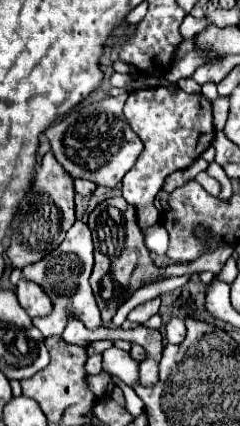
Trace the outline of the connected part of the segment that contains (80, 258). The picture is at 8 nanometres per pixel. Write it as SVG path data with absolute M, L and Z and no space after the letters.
M75 221L73 227L67 231L63 243L59 247L55 247L55 251L51 251L49 255L45 255L41 259L41 263L29 263L23 269L23 279L27 281L35 281L43 287L43 291L47 291L51 303L53 303L53 311L49 317L45 317L45 323L35 323L35 327L45 335L61 335L63 329L67 327L69 317L77 317L79 321L83 321L83 325L87 329L99 329L101 327L101 313L99 307L95 303L91 285L89 285L89 277L93 271L93 239L91 239L91 231L87 227L87 223L83 221Z

